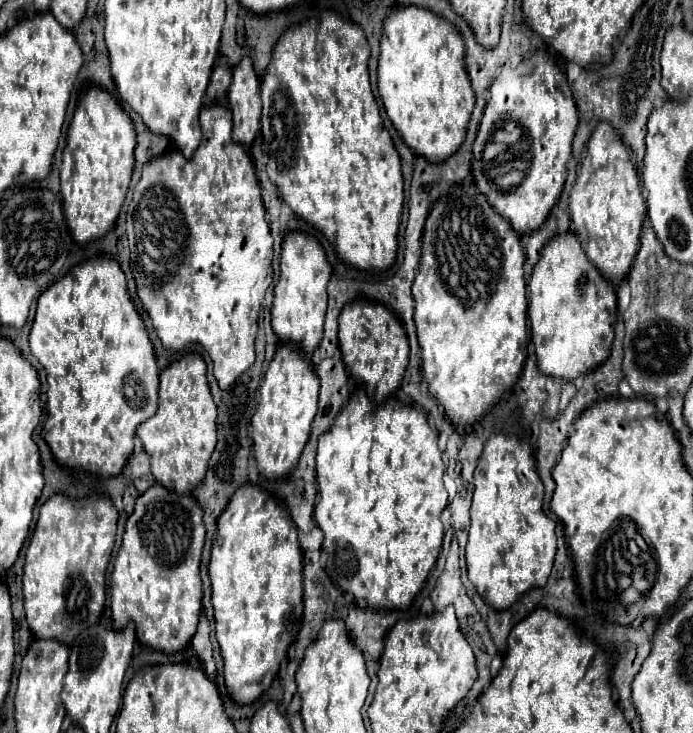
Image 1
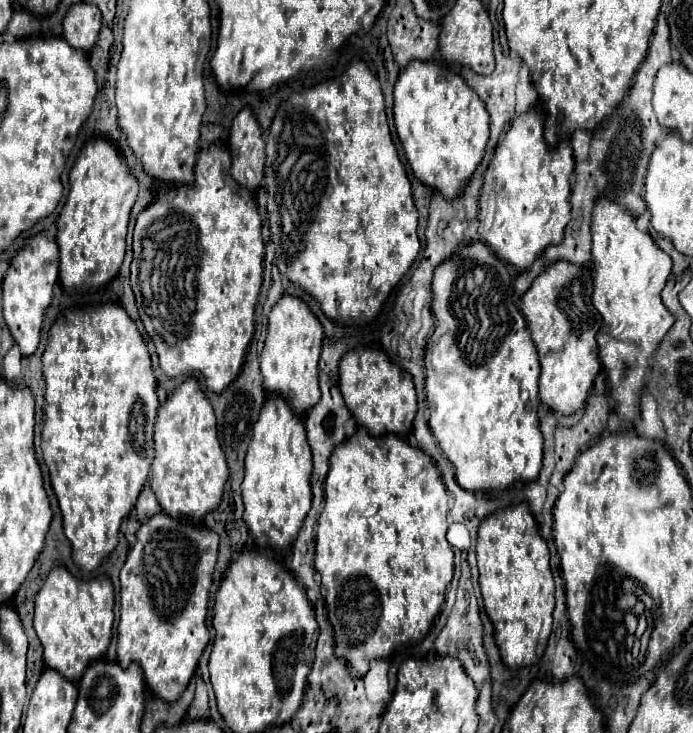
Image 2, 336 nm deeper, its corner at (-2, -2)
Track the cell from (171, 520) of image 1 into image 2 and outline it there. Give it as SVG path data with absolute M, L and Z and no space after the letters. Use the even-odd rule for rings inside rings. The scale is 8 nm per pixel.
M159 513L139 527L137 543L121 569L117 663L121 667L139 663L149 689L167 703L183 695L209 643L207 607L217 547L219 537L211 529L193 527Z

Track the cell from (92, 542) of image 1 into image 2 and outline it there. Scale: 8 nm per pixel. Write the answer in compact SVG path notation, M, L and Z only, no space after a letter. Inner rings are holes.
M55 567L35 599L35 631L43 645L45 667L77 683L91 659L103 659L113 637L113 585L107 577L79 581L65 567Z

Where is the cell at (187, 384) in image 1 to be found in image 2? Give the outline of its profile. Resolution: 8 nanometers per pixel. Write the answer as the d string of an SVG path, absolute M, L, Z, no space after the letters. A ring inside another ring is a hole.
M191 377L167 397L163 407L159 407L155 423L155 459L151 465L149 487L155 491L163 513L173 519L201 523L211 509L219 507L227 477L229 467L217 437L213 407L199 389L197 379Z

